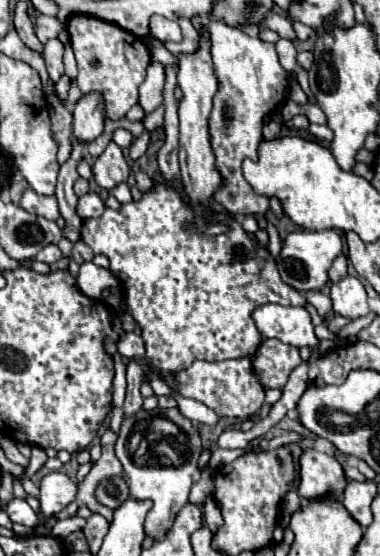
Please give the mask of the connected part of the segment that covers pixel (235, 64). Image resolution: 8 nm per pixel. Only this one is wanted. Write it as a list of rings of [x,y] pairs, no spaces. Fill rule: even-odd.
[[[205,16],[191,18],[195,26],[209,26],[211,56],[219,78],[219,92],[213,98],[209,116],[209,138],[215,154],[215,170],[221,176],[221,186],[215,190],[213,200],[231,214],[265,214],[269,198],[255,194],[251,184],[241,176],[241,162],[245,158],[259,158],[259,144],[263,140],[263,118],[273,114],[287,98],[287,72],[281,68],[275,44],[261,38],[251,38],[241,30],[233,30],[223,22],[209,22]]]

